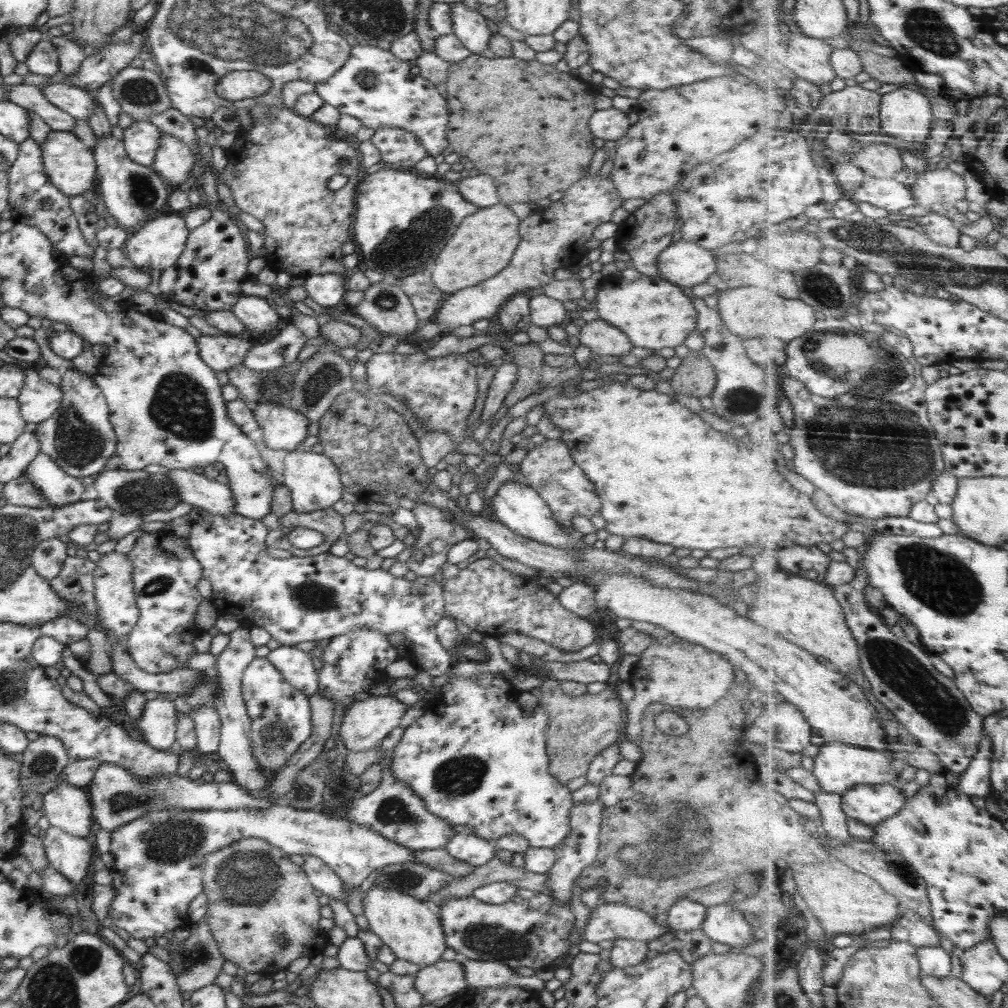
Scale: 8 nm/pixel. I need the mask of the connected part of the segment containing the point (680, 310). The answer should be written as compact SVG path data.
M622 268L615 274L604 276L595 300L594 307L600 319L624 332L633 346L657 352L661 348L675 348L683 344L688 334L696 328L698 312L694 309L692 299L684 294L683 288L658 277L646 276L635 268Z

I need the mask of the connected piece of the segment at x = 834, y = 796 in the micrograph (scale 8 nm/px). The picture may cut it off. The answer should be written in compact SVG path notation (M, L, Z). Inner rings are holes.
M823 791L817 796L817 802L822 809L821 825L837 840L847 845L853 843L854 838L848 830L849 814L844 810L843 794Z

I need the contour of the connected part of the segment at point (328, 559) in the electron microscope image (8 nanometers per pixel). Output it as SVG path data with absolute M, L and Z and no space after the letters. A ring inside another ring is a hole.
M205 513L193 522L187 542L202 565L203 578L212 585L210 600L220 615L234 614L240 628L262 627L283 646L330 641L357 628L372 628L384 635L400 632L412 643L410 651L416 666L420 664L421 670L432 678L444 675L454 664L454 658L440 645L436 635L436 625L445 612L445 602L443 585L434 581L434 577L418 576L410 581L382 568L369 570L358 567L329 551L311 558L292 556L276 559L266 551L265 537L269 529L260 520L236 513L227 517Z

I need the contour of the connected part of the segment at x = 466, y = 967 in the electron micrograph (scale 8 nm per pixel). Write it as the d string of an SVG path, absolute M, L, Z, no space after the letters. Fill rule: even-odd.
M459 957L465 981L470 990L475 988L506 988L507 986L522 988L522 990L540 991L545 987L545 981L537 975L519 976L512 968L498 961L468 959Z

